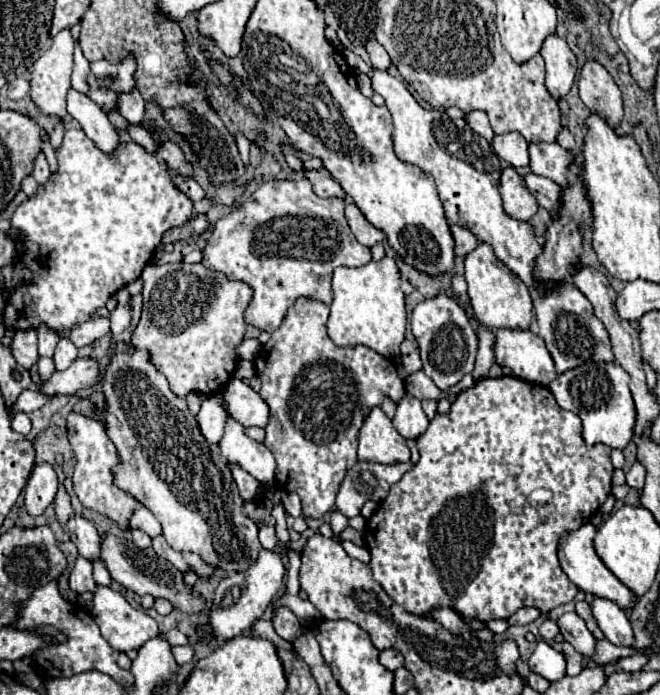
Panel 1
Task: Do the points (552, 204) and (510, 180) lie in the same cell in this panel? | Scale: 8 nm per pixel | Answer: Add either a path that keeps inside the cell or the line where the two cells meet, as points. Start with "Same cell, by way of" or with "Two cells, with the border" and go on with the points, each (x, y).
Two cells, with the border (522, 172), (521, 177), (525, 182), (526, 190), (529, 190), (530, 194), (534, 195), (534, 198), (536, 199), (536, 202), (539, 204), (539, 206)

